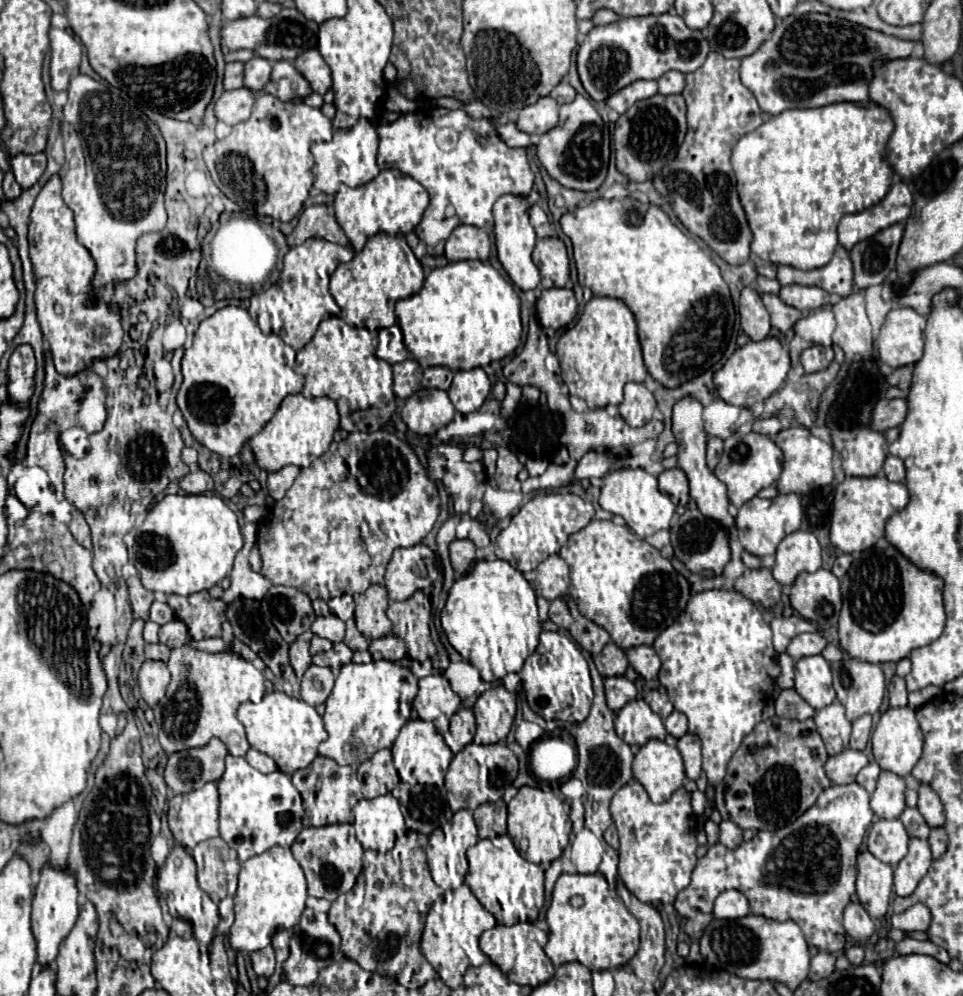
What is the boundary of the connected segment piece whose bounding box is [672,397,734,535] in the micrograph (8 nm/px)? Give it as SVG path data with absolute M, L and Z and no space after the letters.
M684 397L680 403L674 405L674 413L672 413L672 431L678 443L678 467L686 473L688 483L690 483L690 497L696 501L700 513L704 513L708 519L714 519L716 523L720 523L726 533L730 535L730 531L734 529L734 517L728 513L728 495L726 495L726 485L716 479L710 469L706 467L706 441L708 435L704 431L704 419L702 419L702 405L692 399L692 397Z

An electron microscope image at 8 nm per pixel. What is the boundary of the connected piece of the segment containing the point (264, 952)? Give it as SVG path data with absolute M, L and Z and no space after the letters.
M270 945L252 953L250 959L252 959L252 967L258 977L270 977L274 973L276 961L274 961L274 949Z

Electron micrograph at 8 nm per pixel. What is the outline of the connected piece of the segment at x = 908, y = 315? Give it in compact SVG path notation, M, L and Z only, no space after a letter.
M894 307L890 309L890 313L886 315L878 341L876 341L876 349L878 349L878 359L896 369L896 367L904 367L904 365L914 365L920 357L922 357L922 349L924 349L924 327L926 327L926 317L918 315L912 307Z

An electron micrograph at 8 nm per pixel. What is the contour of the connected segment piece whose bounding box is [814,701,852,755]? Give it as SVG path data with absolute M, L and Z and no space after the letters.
M834 701L832 705L820 709L820 711L814 715L814 721L816 721L818 733L820 733L820 737L824 739L824 745L828 747L828 753L830 753L830 755L834 755L832 741L834 741L836 737L840 737L840 739L844 741L844 745L848 743L852 723L846 719L846 715L844 715L844 705L840 705L838 701Z

